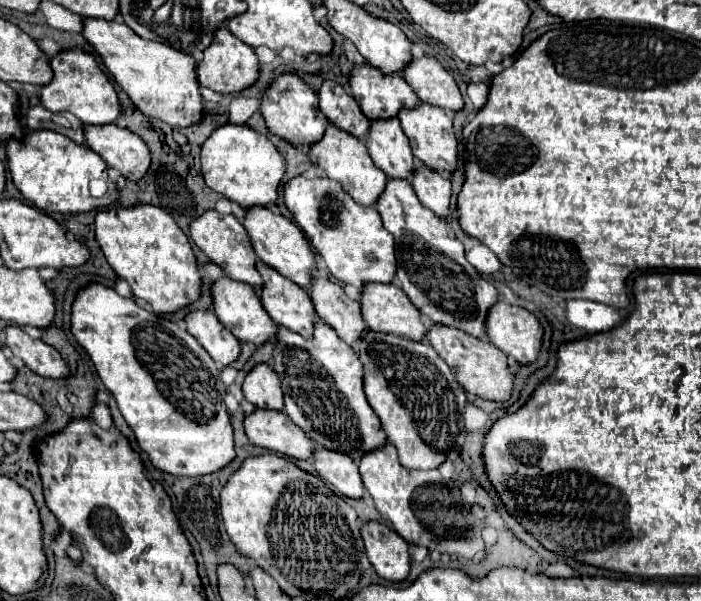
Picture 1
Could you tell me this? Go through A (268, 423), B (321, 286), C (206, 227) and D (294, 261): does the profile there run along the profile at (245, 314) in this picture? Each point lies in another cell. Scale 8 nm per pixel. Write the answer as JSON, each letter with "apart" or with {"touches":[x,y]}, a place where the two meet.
{"A":"apart","B":"apart","C":{"touches":[240,281]},"D":"apart"}

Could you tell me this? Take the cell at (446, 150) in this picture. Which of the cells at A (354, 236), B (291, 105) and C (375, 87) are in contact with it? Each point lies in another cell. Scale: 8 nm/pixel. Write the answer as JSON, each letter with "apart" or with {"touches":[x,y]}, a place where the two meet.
{"A":"apart","B":"apart","C":{"touches":[408,108]}}

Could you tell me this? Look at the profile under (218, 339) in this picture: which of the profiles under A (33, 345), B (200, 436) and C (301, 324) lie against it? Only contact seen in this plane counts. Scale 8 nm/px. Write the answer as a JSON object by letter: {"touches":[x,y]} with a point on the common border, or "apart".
{"A":"apart","B":{"touches":[200,344]},"C":"apart"}

